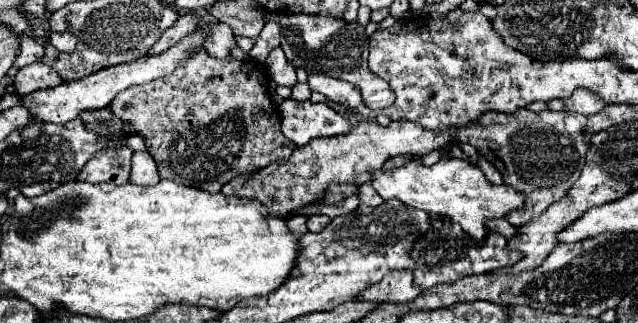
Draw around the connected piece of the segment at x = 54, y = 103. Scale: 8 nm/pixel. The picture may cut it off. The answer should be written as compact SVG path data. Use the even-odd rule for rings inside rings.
M205 27L203 29L197 29L193 35L183 37L177 45L173 45L171 49L167 49L165 53L161 53L157 57L141 57L141 59L131 61L131 63L123 63L123 65L117 65L117 67L109 67L109 69L99 71L95 75L87 75L87 77L77 79L73 83L63 83L59 87L33 91L29 95L19 97L19 101L29 111L29 117L31 119L37 119L37 121L43 121L43 123L67 123L71 119L77 119L77 115L81 111L107 107L115 99L115 95L119 91L125 91L127 87L141 85L141 83L149 83L149 81L153 81L153 79L157 79L161 75L173 73L173 69L177 69L191 55L191 51L195 47L201 47L203 45L203 39L205 39L205 33L203 31L205 31Z

